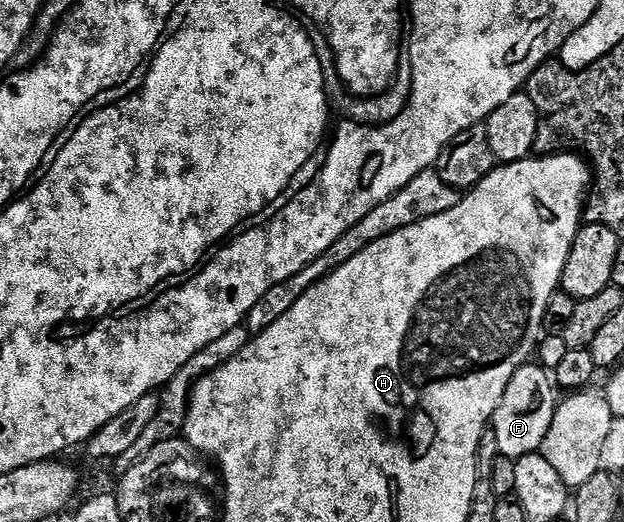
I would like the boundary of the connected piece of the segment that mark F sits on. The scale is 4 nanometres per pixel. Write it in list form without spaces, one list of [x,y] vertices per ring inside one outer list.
[[[531,361],[516,369],[512,381],[508,381],[508,389],[504,389],[504,397],[500,397],[500,405],[492,420],[499,456],[503,460],[517,461],[520,457],[539,454],[548,437],[548,429],[552,429],[552,417],[559,402],[554,376],[541,363]]]

